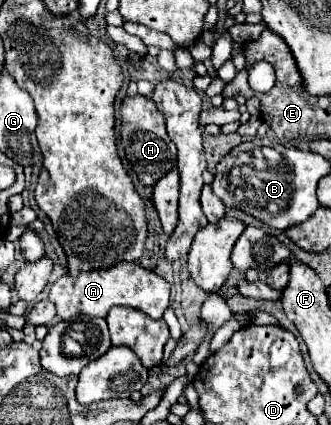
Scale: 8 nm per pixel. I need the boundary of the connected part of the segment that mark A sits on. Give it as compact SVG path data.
M117 263L109 269L81 271L77 277L73 277L69 273L61 275L49 287L47 299L55 303L57 315L65 321L75 315L105 317L113 305L129 305L133 309L147 313L153 319L159 319L159 317L163 317L163 313L169 305L169 287L171 285L161 275L157 275L149 269L143 269L139 263Z

